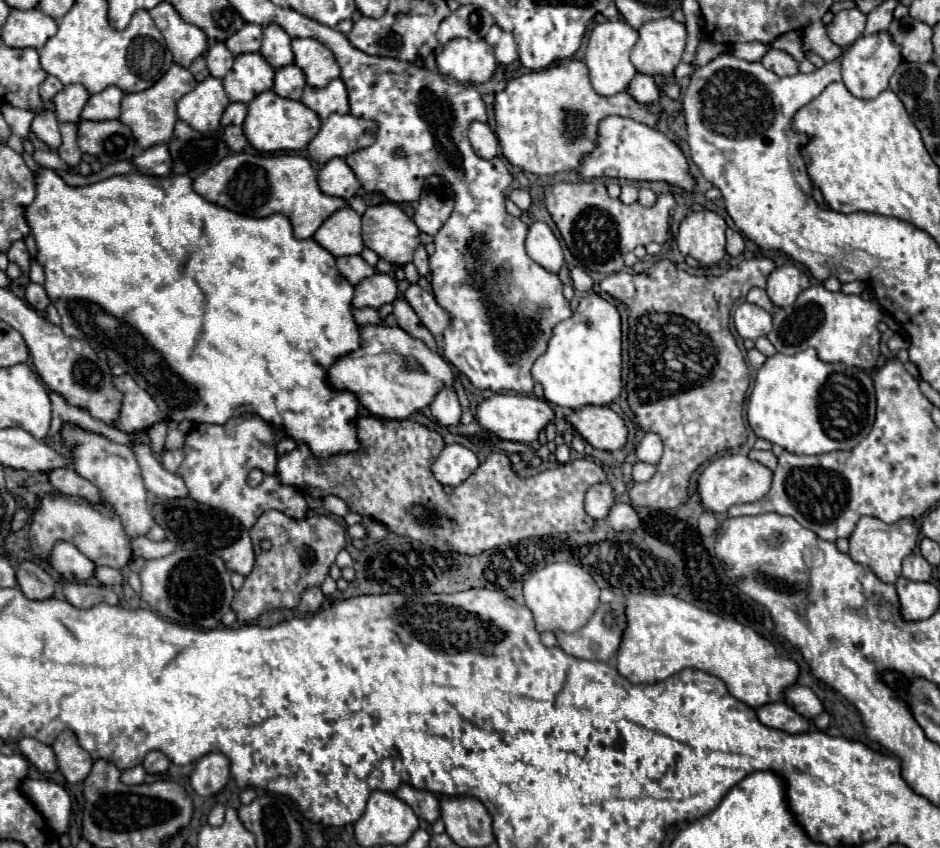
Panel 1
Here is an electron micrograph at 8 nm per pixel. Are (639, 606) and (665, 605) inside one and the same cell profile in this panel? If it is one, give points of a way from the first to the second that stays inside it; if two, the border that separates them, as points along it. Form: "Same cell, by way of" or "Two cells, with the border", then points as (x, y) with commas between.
Same cell, by way of (641, 604)

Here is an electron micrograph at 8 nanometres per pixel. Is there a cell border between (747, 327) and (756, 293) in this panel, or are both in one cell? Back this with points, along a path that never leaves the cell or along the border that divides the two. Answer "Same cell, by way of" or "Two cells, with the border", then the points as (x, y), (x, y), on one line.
Two cells, with the border (745, 300), (772, 313)

